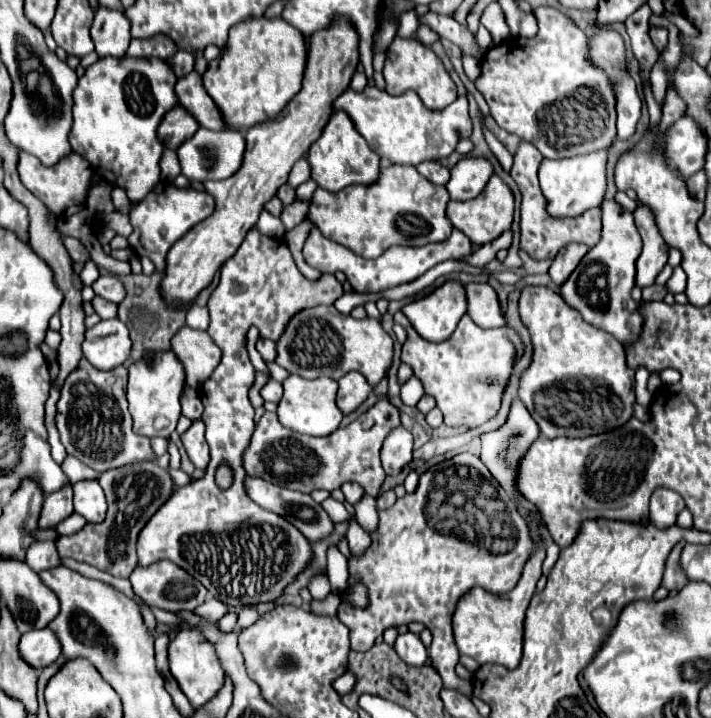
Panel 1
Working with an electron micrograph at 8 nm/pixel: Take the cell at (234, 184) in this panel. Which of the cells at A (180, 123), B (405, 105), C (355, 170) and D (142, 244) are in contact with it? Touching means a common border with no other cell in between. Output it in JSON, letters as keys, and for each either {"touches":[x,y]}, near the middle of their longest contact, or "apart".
{"A":"apart","B":{"touches":[336,99]},"C":{"touches":[319,136]},"D":{"touches":[192,227]}}

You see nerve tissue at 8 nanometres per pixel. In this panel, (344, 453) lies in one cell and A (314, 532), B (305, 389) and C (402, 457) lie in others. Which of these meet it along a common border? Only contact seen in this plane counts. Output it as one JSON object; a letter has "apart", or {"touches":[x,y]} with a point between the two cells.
{"A":{"touches":[279,484]},"B":{"touches":[301,432]},"C":{"touches":[381,448]}}

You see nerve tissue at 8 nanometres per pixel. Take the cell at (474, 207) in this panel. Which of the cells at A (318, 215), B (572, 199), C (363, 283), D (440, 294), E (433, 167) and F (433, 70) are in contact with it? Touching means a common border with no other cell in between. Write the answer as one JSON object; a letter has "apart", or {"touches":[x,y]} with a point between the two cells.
{"A":{"touches":[447,216]},"B":"apart","C":{"touches":[466,236]},"D":"apart","E":"apart","F":"apart"}

